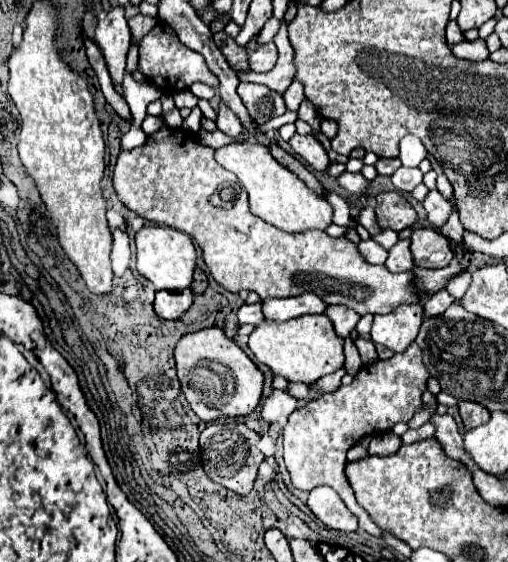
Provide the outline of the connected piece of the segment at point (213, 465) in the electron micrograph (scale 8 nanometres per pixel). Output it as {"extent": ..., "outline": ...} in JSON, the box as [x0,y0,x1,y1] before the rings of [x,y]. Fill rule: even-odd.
{"extent":[199,420,263,494],"outline":[[[227,420],[225,424],[209,424],[199,438],[201,444],[201,458],[203,458],[203,468],[207,472],[207,476],[233,490],[235,494],[249,494],[257,476],[257,468],[263,462],[263,452],[257,448],[257,442],[261,440],[261,436],[257,432],[253,432],[251,428],[245,426],[245,422],[239,420]]]}

